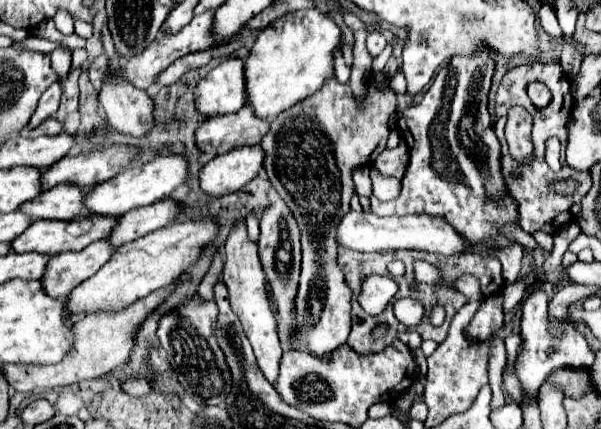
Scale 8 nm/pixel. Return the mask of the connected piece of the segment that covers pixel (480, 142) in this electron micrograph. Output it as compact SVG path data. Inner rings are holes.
M479 52L473 58L451 58L439 70L429 92L417 106L397 110L397 128L411 152L409 166L397 200L381 202L371 196L373 214L441 216L471 242L495 240L503 248L511 244L499 234L499 226L517 222L517 206L515 200L505 194L505 182L499 168L501 146L487 112L487 94L495 70L493 56L493 52Z

